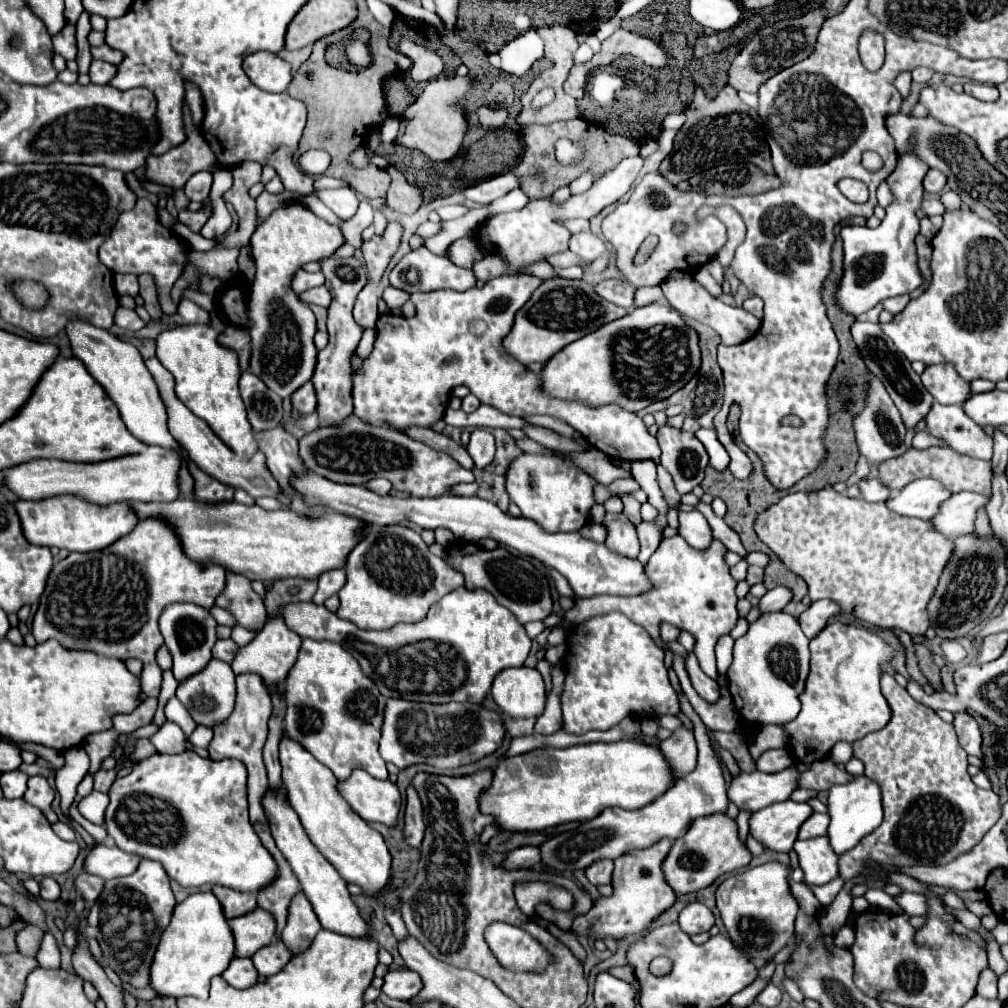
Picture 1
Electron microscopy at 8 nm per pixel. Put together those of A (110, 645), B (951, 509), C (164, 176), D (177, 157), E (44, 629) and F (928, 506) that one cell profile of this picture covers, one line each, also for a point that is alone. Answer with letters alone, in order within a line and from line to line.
A E
B
C D
F

